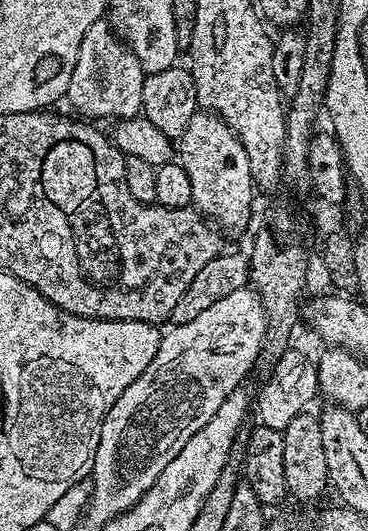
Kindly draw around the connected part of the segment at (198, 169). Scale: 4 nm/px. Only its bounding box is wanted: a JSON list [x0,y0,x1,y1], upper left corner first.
[177,110,257,228]

